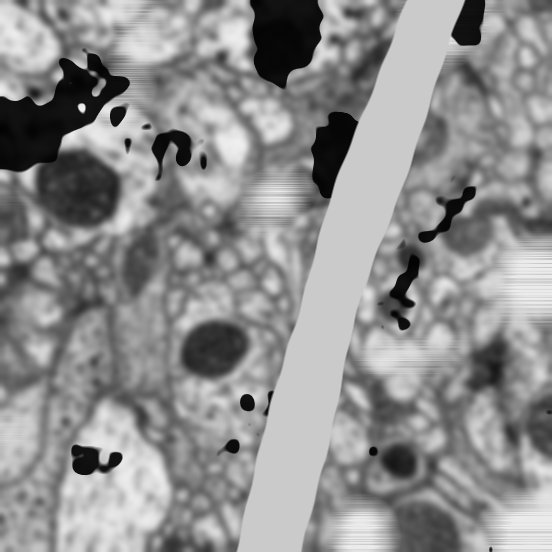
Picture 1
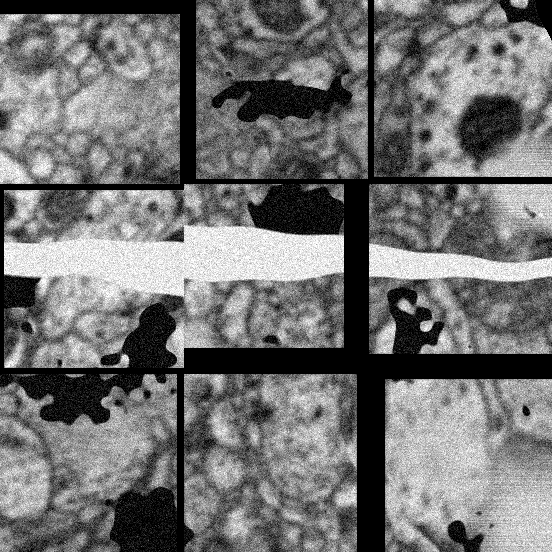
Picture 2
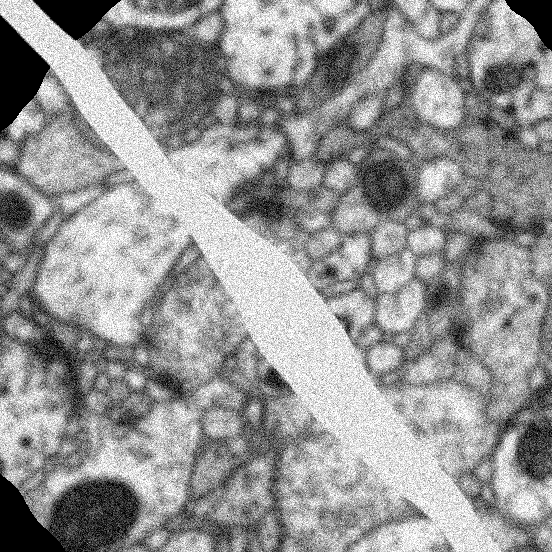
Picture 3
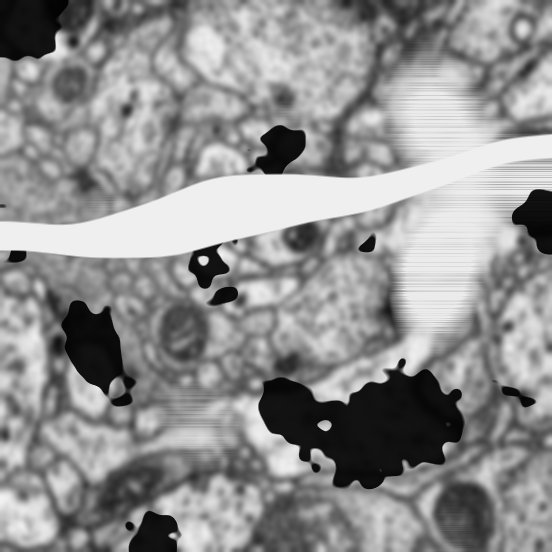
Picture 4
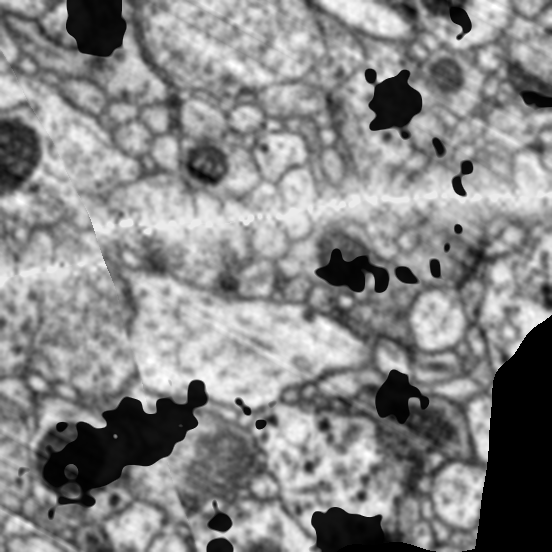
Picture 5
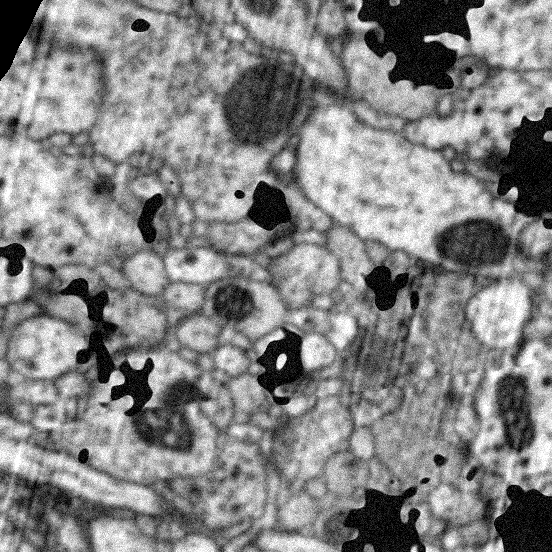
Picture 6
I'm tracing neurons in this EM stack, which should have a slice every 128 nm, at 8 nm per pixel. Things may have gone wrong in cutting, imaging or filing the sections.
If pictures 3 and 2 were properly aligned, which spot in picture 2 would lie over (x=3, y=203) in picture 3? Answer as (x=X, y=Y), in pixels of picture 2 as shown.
(x=541, y=455)

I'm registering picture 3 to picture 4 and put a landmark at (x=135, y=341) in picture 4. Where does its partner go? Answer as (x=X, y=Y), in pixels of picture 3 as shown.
(x=423, y=151)

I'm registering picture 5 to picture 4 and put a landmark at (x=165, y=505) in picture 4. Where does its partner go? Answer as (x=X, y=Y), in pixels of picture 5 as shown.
(x=357, y=425)

